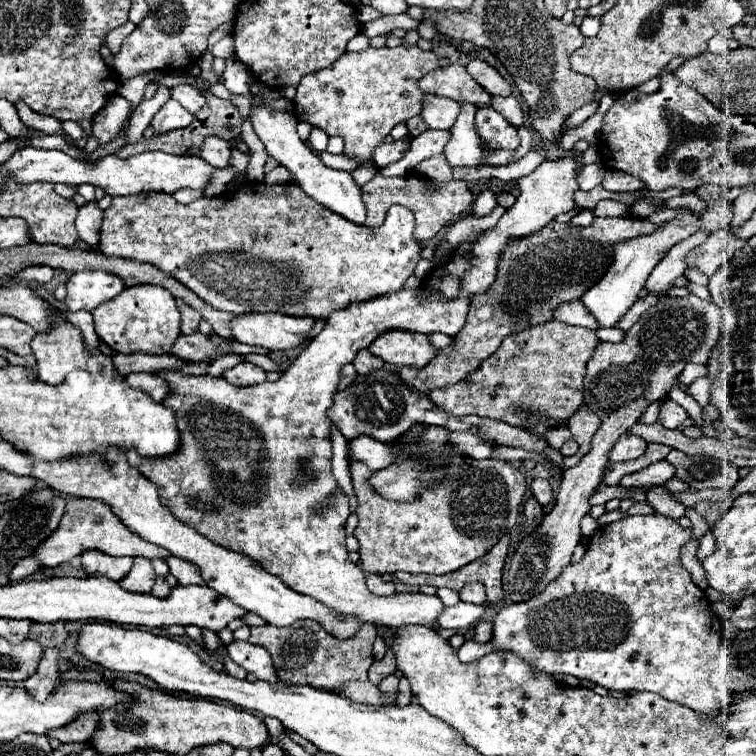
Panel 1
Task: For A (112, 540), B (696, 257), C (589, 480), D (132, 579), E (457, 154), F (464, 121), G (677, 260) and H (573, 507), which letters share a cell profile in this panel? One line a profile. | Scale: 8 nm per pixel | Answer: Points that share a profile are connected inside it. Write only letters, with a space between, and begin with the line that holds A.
A
B
C H
D
E F
G

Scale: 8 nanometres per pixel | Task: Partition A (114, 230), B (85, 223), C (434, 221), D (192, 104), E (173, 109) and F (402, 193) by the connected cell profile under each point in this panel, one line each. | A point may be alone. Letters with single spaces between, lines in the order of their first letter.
A
B
C F
D
E

